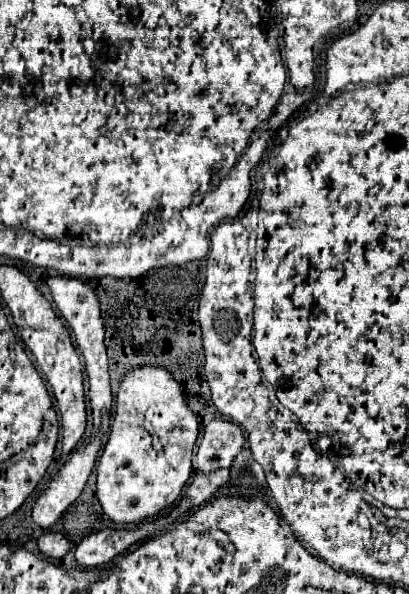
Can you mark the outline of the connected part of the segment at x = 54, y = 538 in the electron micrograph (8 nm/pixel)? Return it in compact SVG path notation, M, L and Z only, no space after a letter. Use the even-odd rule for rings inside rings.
M48 530L38 538L38 548L42 550L42 554L46 554L48 558L60 560L64 558L64 554L70 550L70 542L62 532L54 532Z

